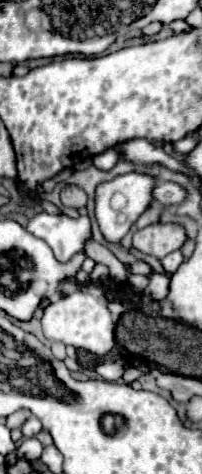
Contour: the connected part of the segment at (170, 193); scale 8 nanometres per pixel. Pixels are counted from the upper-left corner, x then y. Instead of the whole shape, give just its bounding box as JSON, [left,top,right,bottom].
[153,182,185,206]

